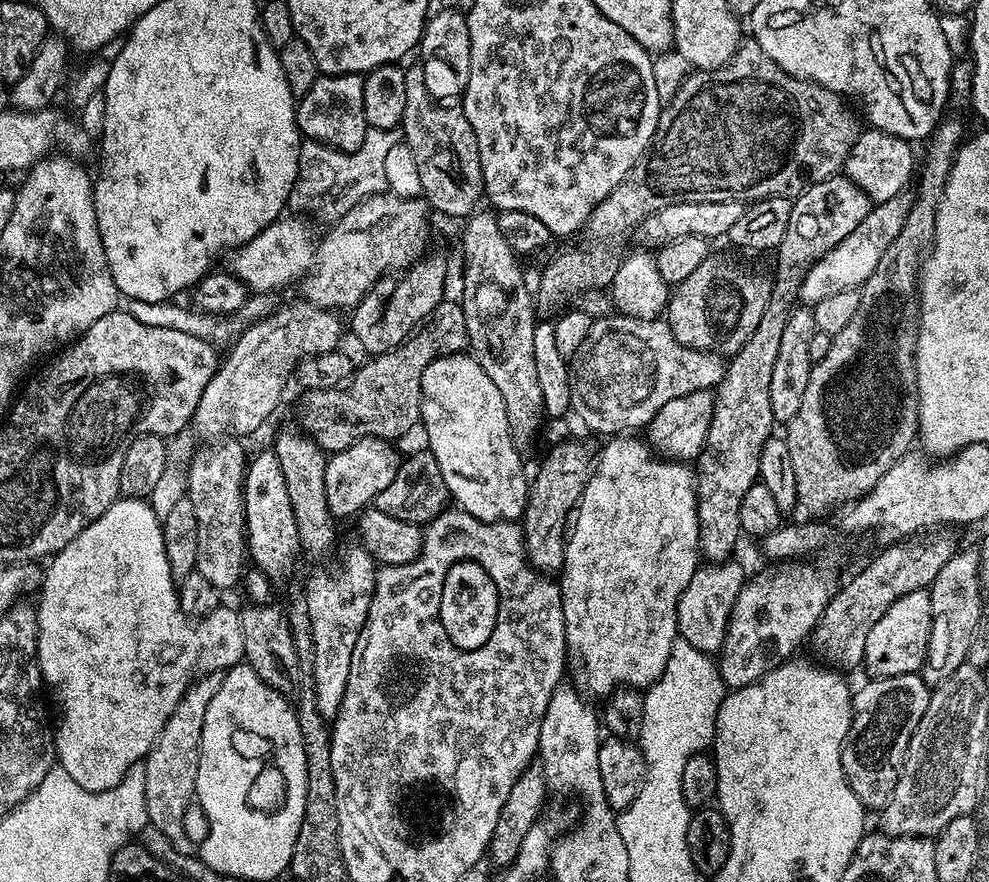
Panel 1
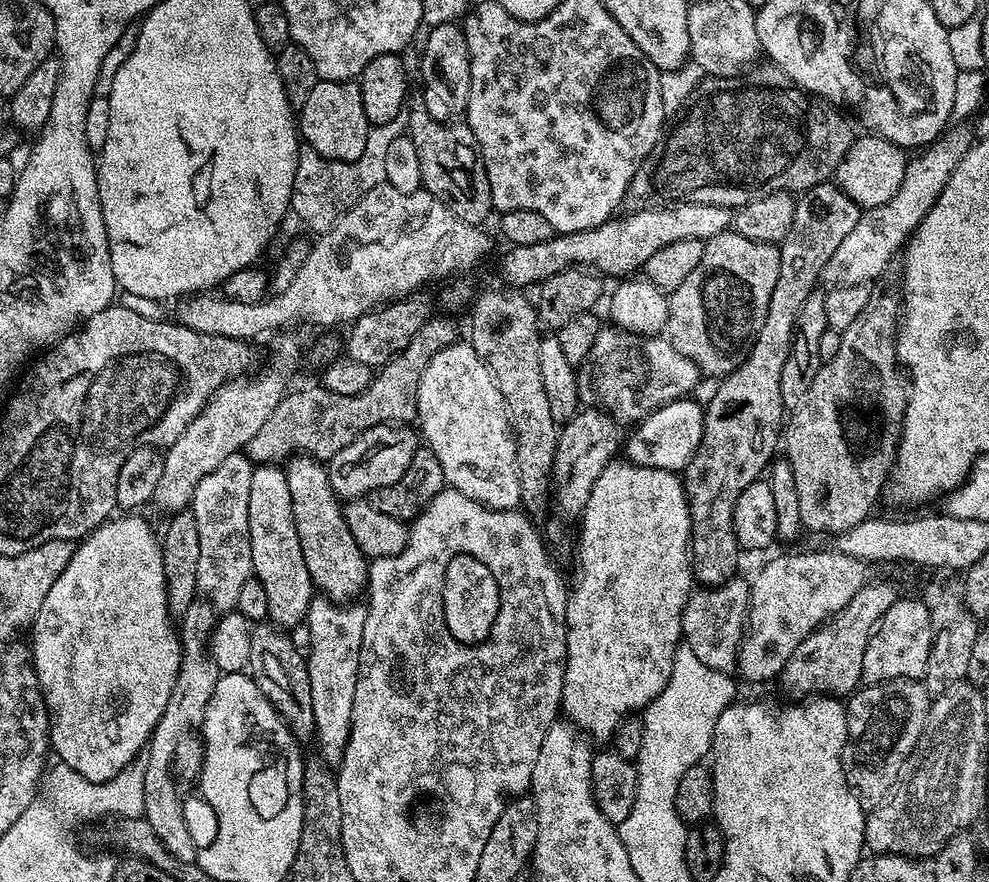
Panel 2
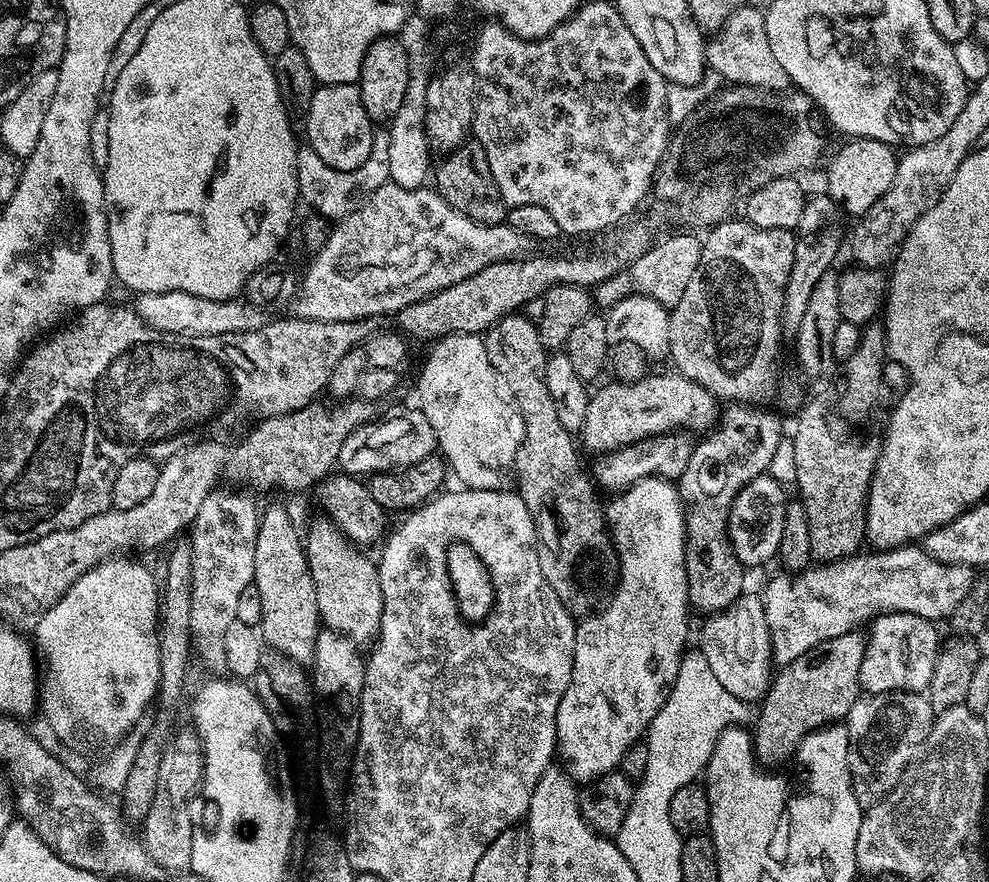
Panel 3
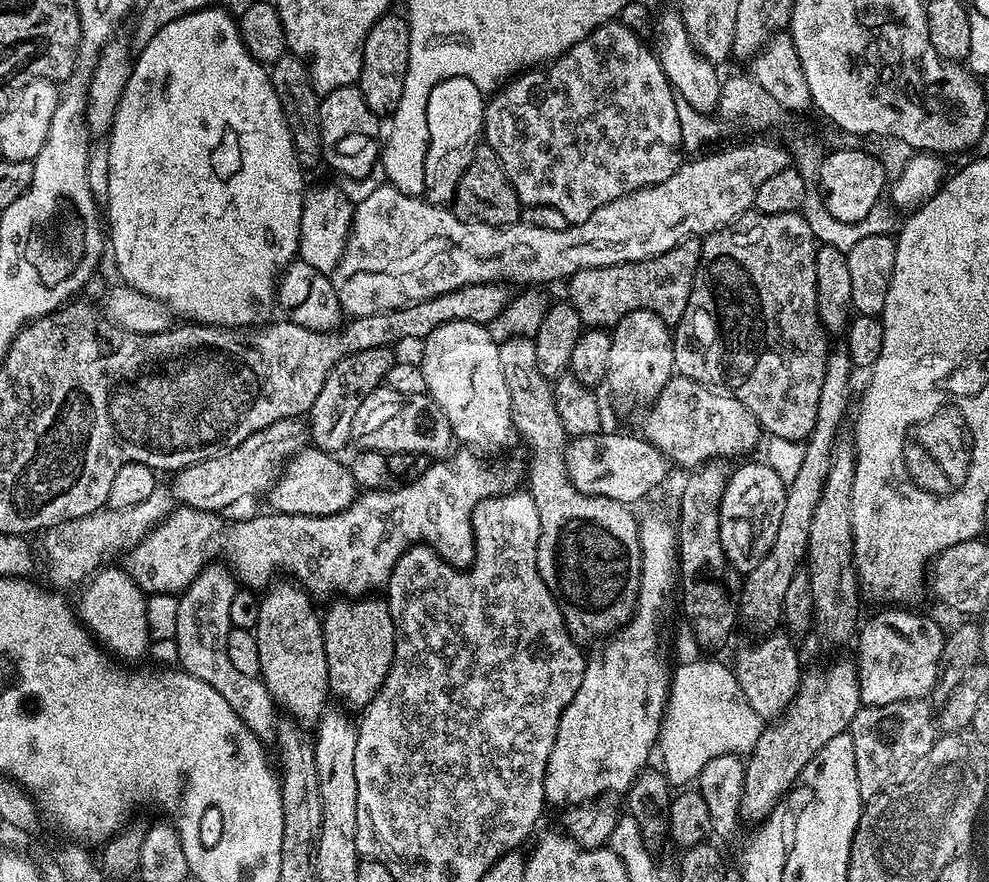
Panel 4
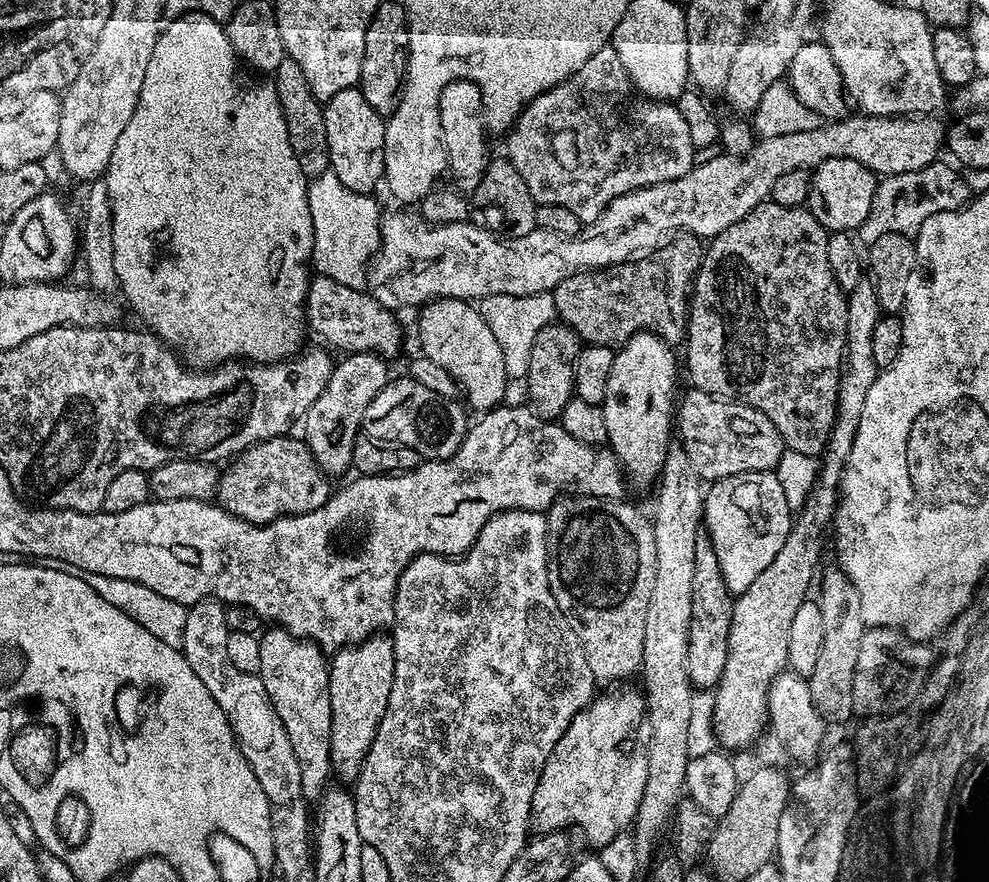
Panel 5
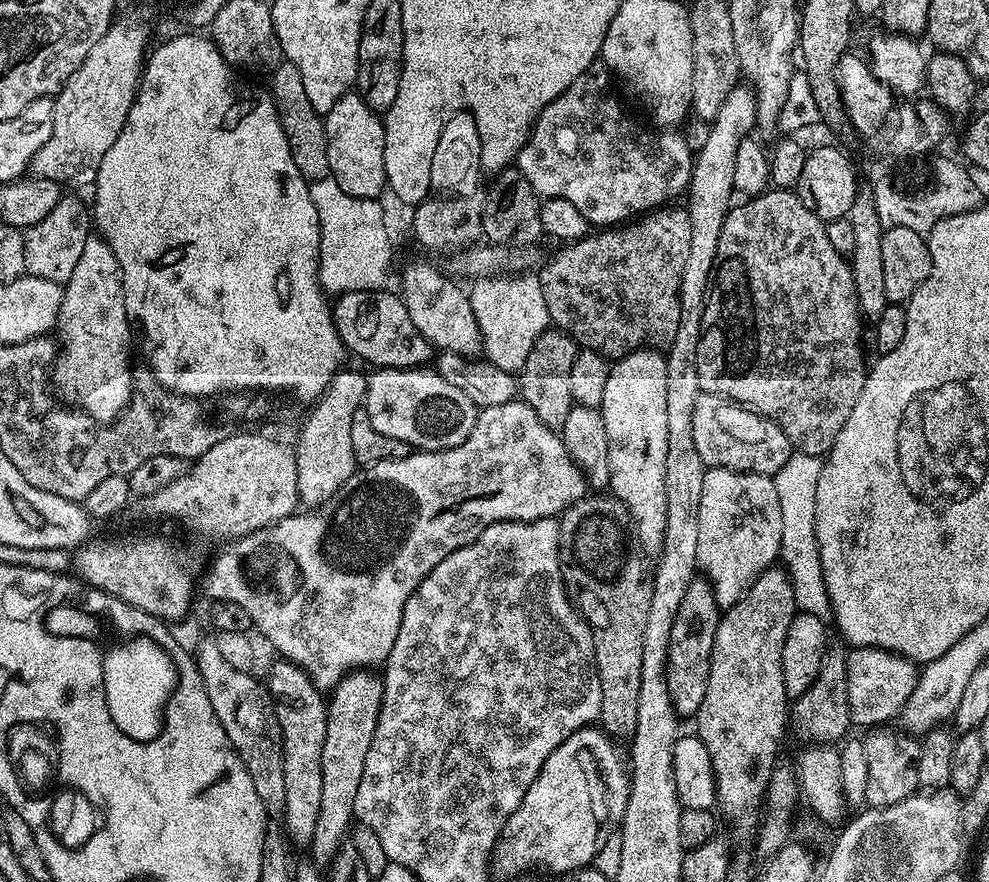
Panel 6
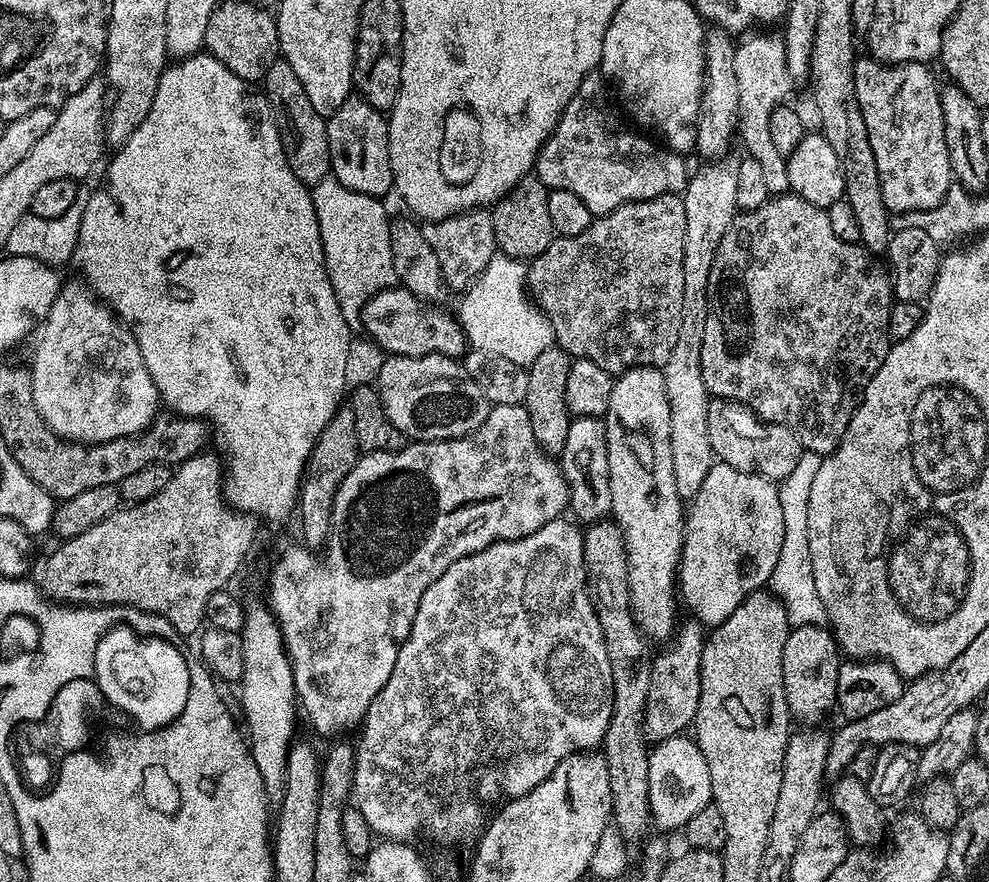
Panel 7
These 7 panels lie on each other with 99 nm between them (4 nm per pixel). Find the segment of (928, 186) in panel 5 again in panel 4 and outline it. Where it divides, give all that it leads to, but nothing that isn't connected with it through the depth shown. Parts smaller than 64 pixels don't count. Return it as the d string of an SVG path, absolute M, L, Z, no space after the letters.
M802 134L791 138L788 142L788 149L791 161L802 175L806 187L806 197L803 199L803 206L800 211L801 216L806 218L806 224L820 244L828 244L834 246L835 249L848 253L850 249L854 248L855 243L862 242L863 238L889 235L895 229L896 221L894 222L893 218L890 217L891 205L883 201L877 202L874 209L870 210L870 213L866 214L866 217L862 218L860 222L854 224L838 222L836 218L829 215L820 192L821 164L826 155L826 147L824 148L816 137L810 134Z

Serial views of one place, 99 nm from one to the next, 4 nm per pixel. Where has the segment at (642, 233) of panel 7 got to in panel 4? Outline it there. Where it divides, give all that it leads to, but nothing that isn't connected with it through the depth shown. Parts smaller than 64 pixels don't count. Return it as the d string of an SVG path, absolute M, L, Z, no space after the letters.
M689 238L676 248L666 250L666 254L649 260L578 270L566 281L567 303L578 310L581 325L588 328L611 330L634 310L650 310L658 314L665 324L675 326L679 324L682 314L686 314L686 306L690 302L692 279L700 261L700 246L699 239Z

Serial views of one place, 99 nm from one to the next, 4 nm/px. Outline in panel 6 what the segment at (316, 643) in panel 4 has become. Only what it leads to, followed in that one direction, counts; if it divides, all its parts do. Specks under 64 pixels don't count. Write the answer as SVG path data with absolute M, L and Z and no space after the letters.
M283 658L276 661L268 668L266 688L274 701L276 721L282 730L284 739L284 769L286 770L286 806L282 817L283 825L291 843L307 845L314 838L314 826L318 822L318 809L322 807L322 746L326 743L326 718L328 705L326 696L321 689L314 686L314 682L296 664L291 664Z

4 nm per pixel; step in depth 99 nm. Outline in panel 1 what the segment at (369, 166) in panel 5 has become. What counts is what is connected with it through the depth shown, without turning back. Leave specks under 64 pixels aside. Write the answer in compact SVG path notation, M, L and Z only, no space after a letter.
M360 74L320 75L306 95L299 97L296 105L296 124L300 128L301 137L316 140L340 152L358 150L369 129L366 110L362 110L363 89L364 76Z

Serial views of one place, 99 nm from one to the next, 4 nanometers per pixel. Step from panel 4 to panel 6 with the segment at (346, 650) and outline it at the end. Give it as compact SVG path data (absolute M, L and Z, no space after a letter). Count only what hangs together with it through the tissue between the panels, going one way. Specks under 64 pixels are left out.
M357 670L340 679L339 686L331 691L327 701L326 743L322 746L322 807L318 809L318 822L310 842L311 859L317 865L331 865L349 839L356 815L354 801L358 798L358 785L362 782L370 742L374 742L383 697L383 675L372 670Z

